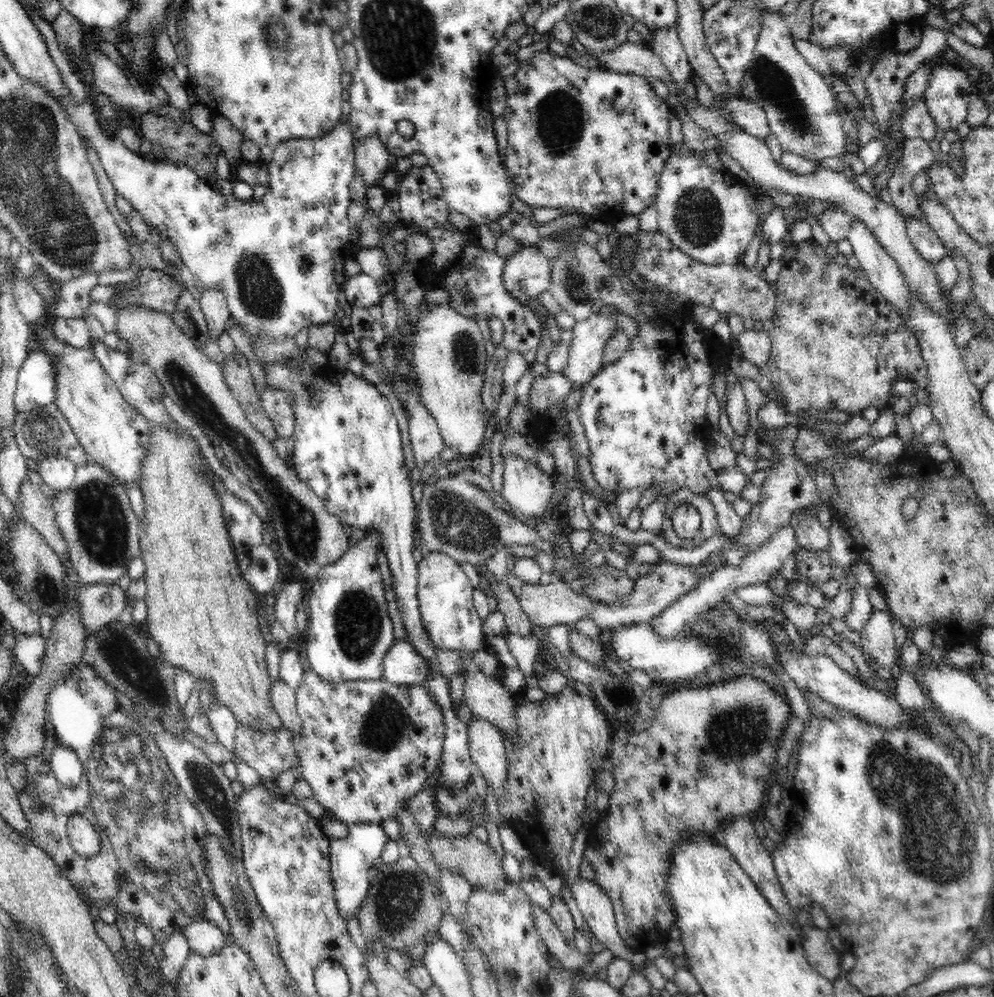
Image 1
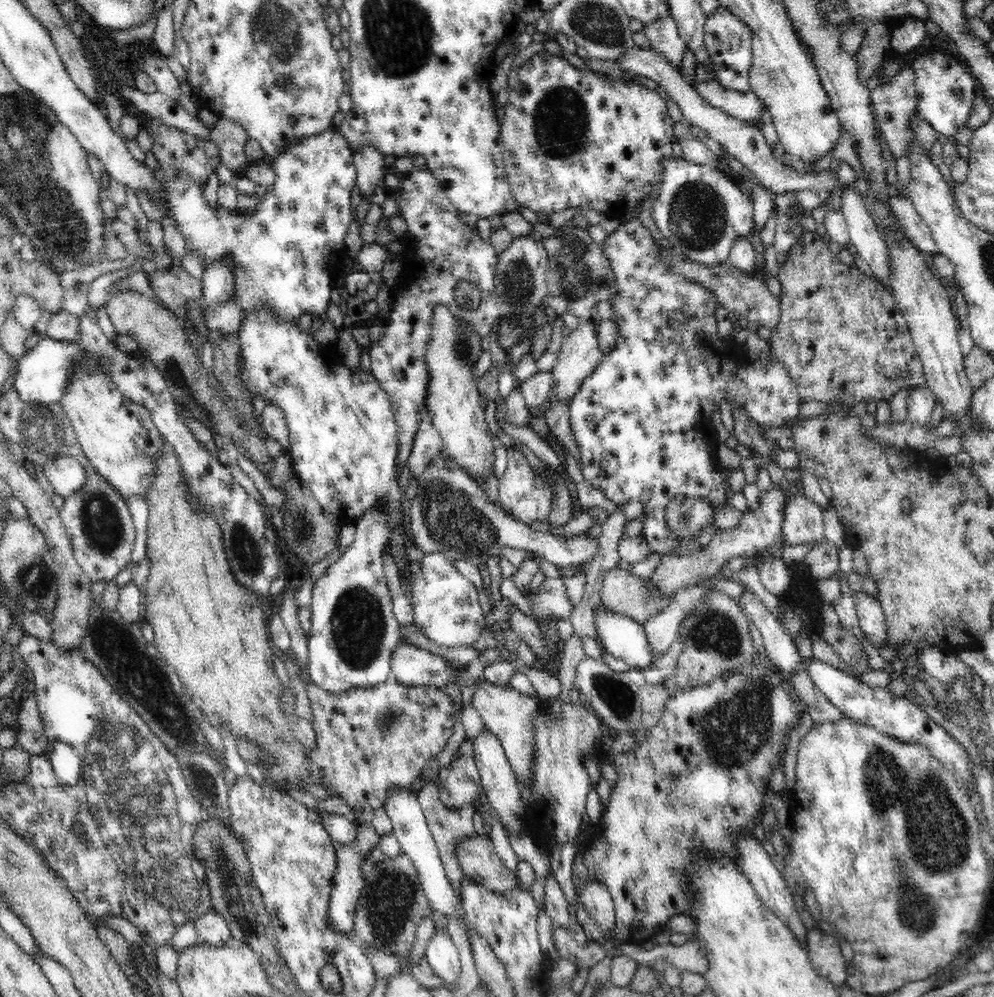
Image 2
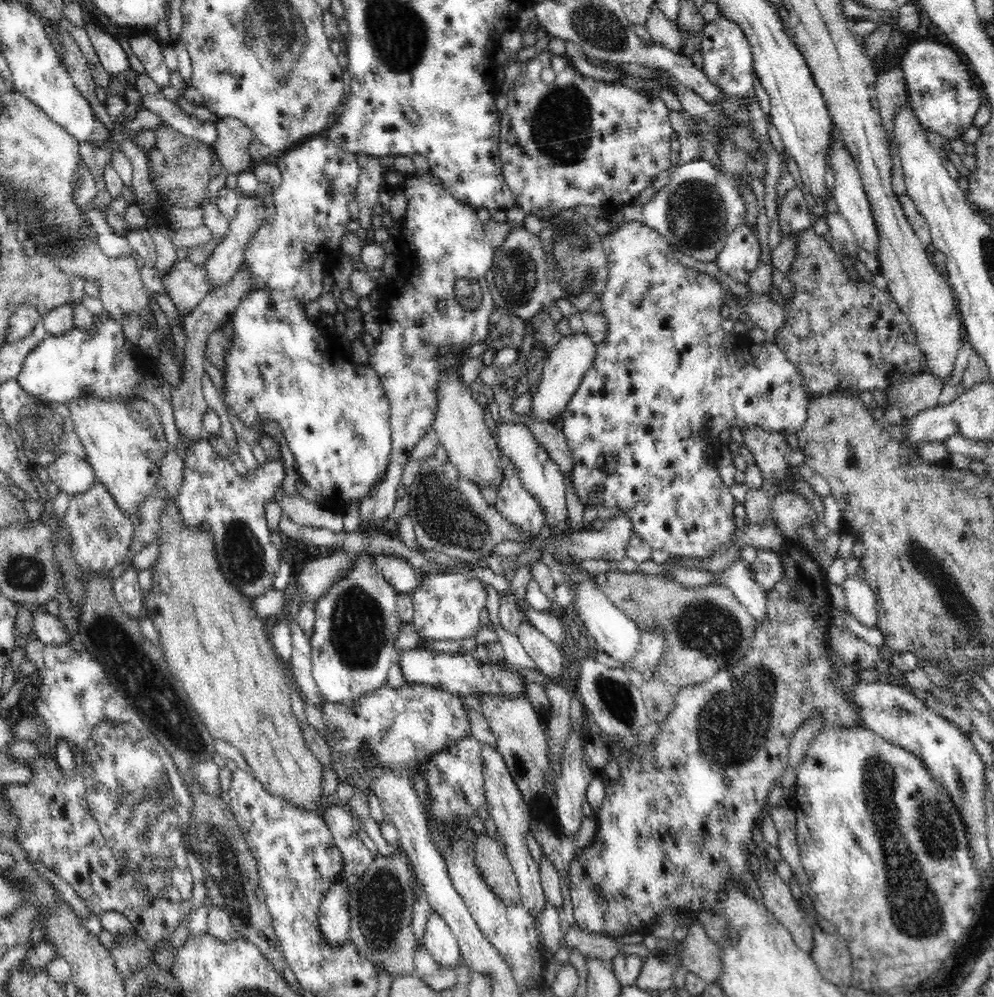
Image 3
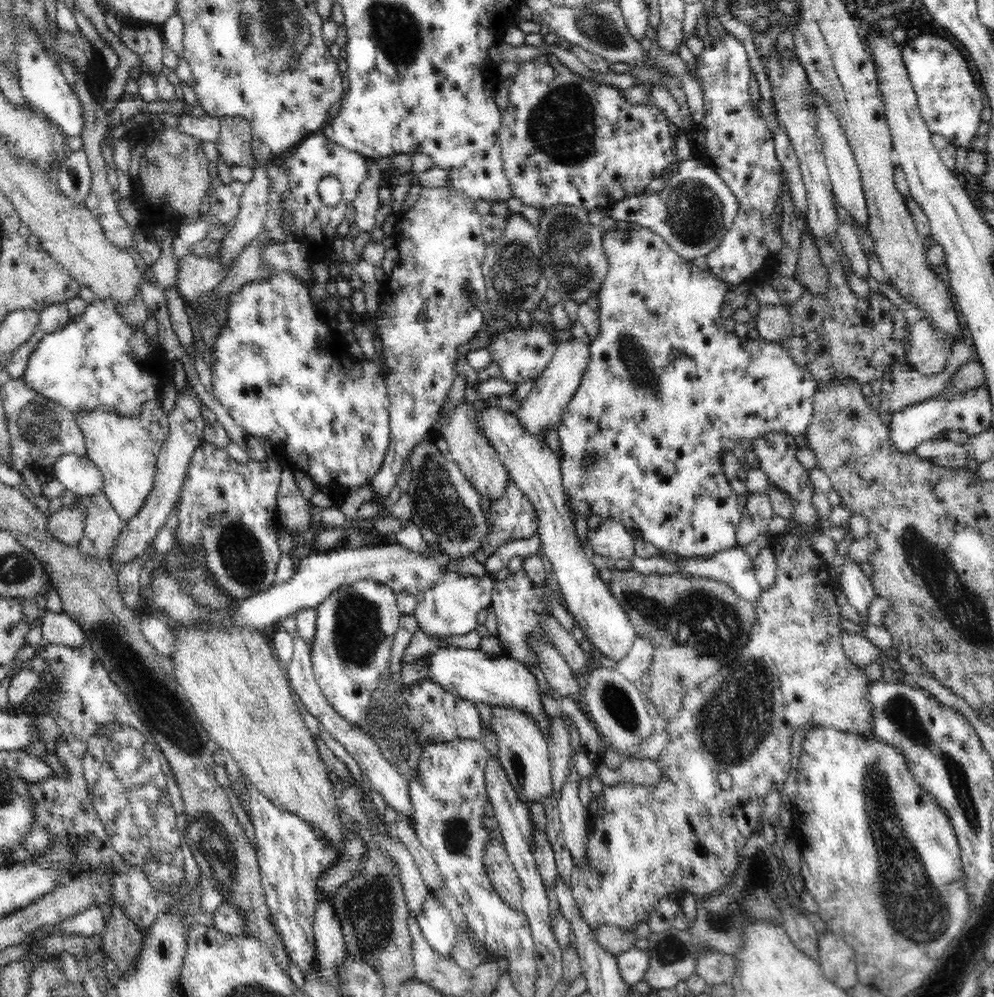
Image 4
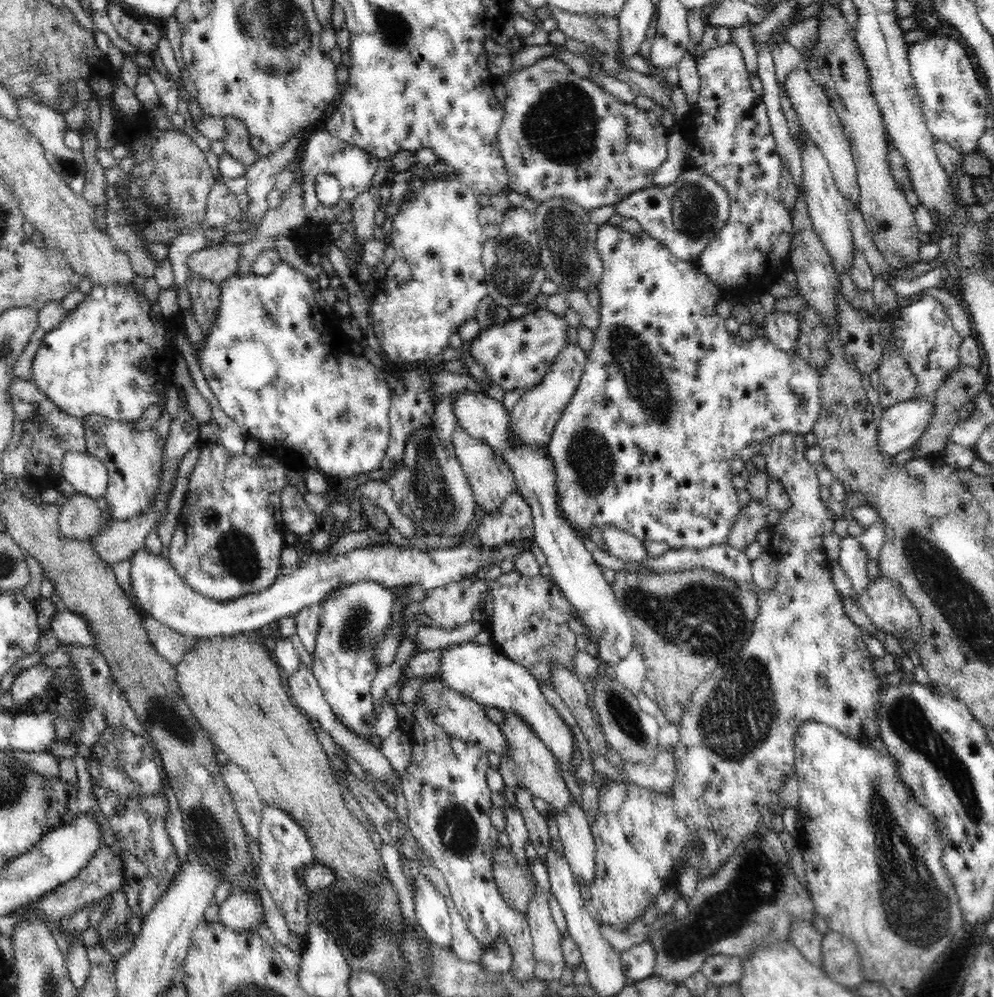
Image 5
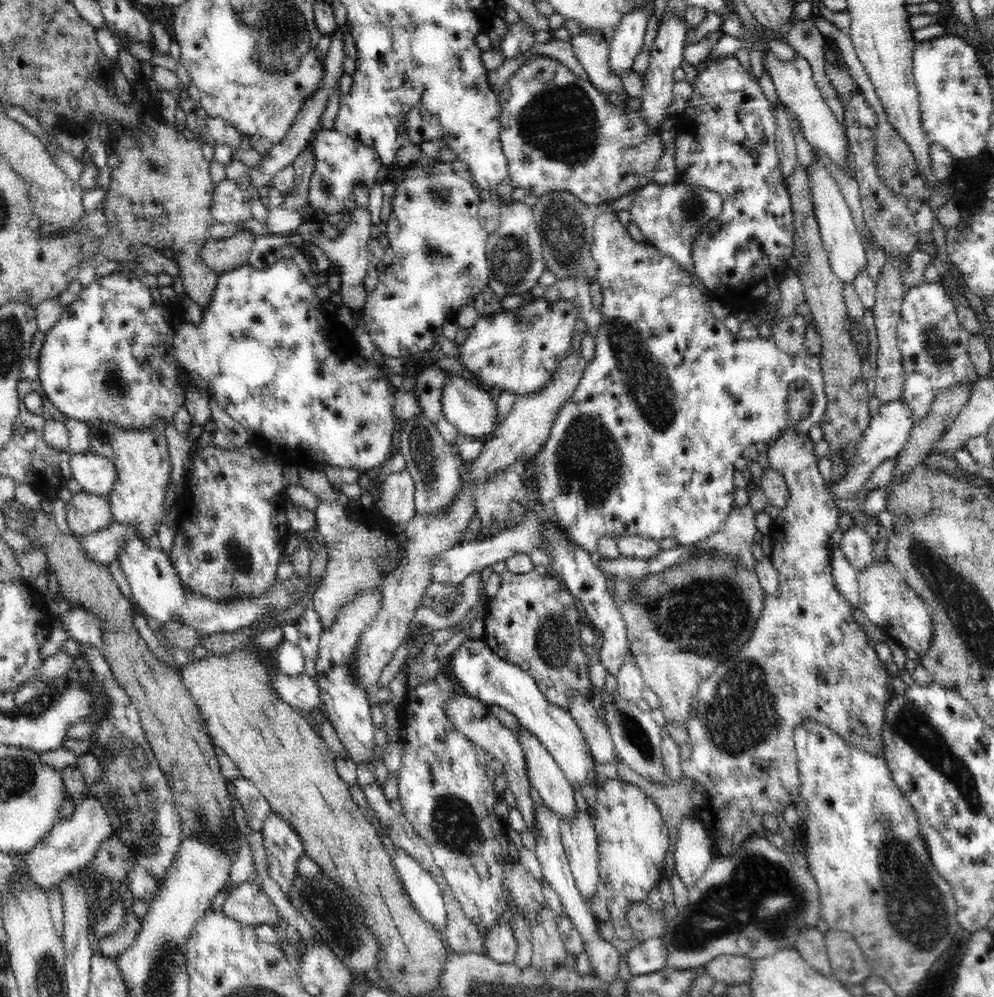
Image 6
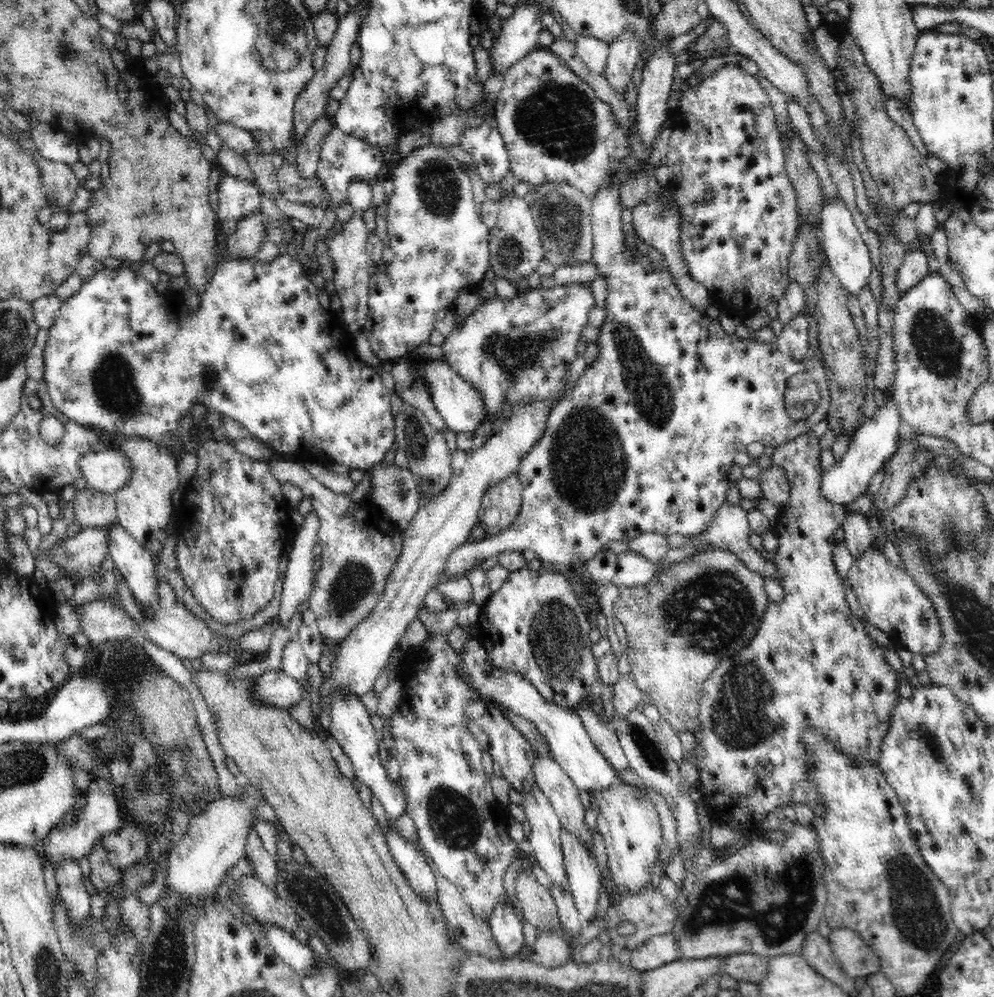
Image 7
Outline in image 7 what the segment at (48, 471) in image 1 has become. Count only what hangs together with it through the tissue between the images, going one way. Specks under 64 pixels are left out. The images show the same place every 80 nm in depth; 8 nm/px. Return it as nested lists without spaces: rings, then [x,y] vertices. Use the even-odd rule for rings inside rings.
[[[120,451],[90,452],[82,456],[78,465],[88,489],[106,494],[113,494],[124,486],[132,472],[126,457]]]

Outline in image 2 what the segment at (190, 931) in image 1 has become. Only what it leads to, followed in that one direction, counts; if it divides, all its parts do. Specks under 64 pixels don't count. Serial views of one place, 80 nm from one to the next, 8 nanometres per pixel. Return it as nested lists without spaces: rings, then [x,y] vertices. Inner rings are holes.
[[[215,910],[197,917],[195,924],[197,947],[207,944],[209,947],[218,948],[233,939],[227,921]]]

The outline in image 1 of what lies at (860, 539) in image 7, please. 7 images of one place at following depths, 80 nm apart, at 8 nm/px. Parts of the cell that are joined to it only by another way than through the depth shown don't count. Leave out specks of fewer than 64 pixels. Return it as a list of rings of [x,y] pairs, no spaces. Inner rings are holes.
[[[873,610],[867,623],[858,633],[861,636],[862,653],[879,664],[878,668],[892,668],[896,662],[894,630],[885,611]]]

